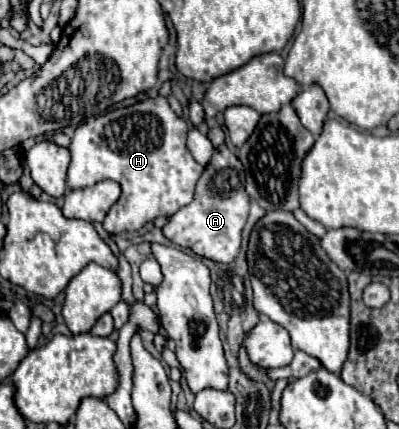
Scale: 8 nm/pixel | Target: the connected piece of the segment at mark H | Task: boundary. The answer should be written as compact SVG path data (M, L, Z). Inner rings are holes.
M162 96L90 118L90 122L82 122L72 136L72 162L68 166L66 184L78 190L106 178L120 182L122 196L110 208L104 228L110 234L140 230L156 216L168 216L192 202L194 186L204 168L188 152L186 134L186 120L172 112L168 100Z

